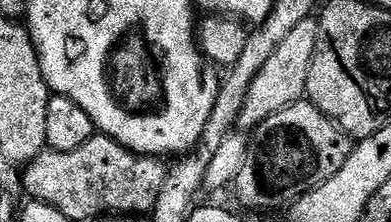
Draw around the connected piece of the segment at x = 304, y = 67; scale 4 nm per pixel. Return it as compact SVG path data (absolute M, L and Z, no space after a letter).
M310 18L299 22L287 38L283 38L282 44L275 49L275 54L267 58L267 63L263 65L263 70L255 74L255 82L247 90L247 98L241 112L240 127L252 130L257 125L262 124L271 114L291 106L296 100L305 96L307 86L307 74L311 74L311 58L315 58L315 46L319 42L320 23L316 19Z

